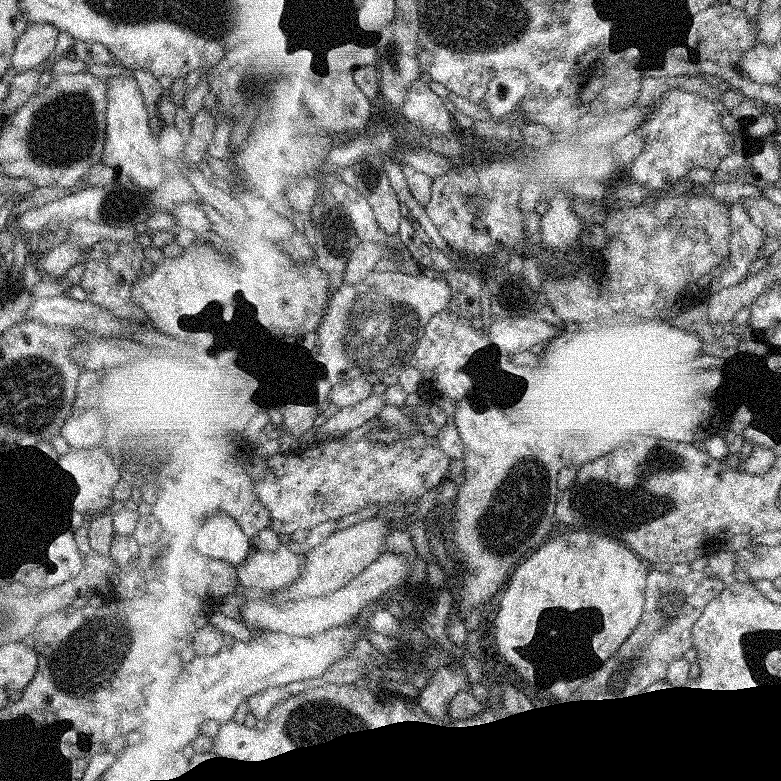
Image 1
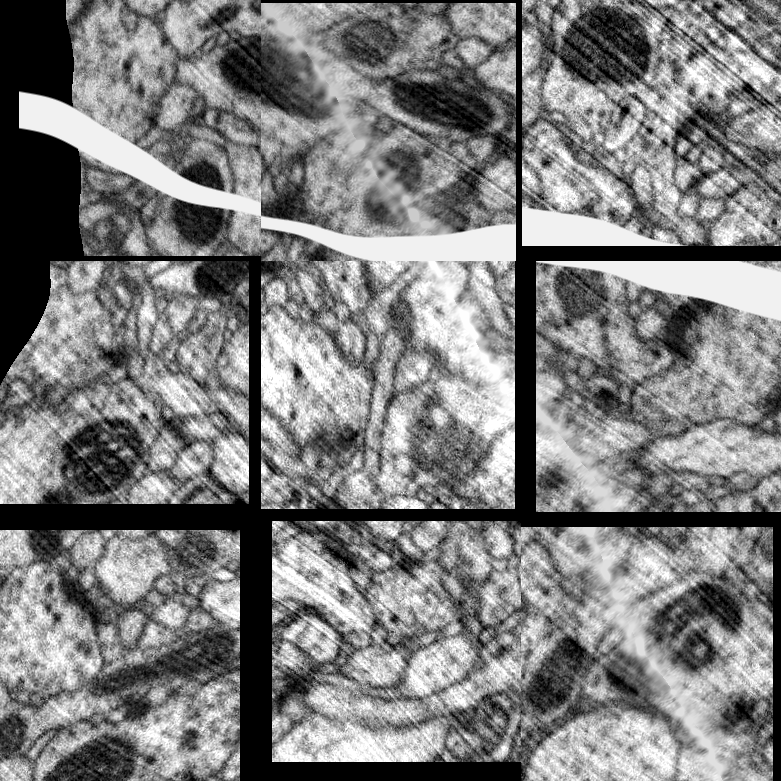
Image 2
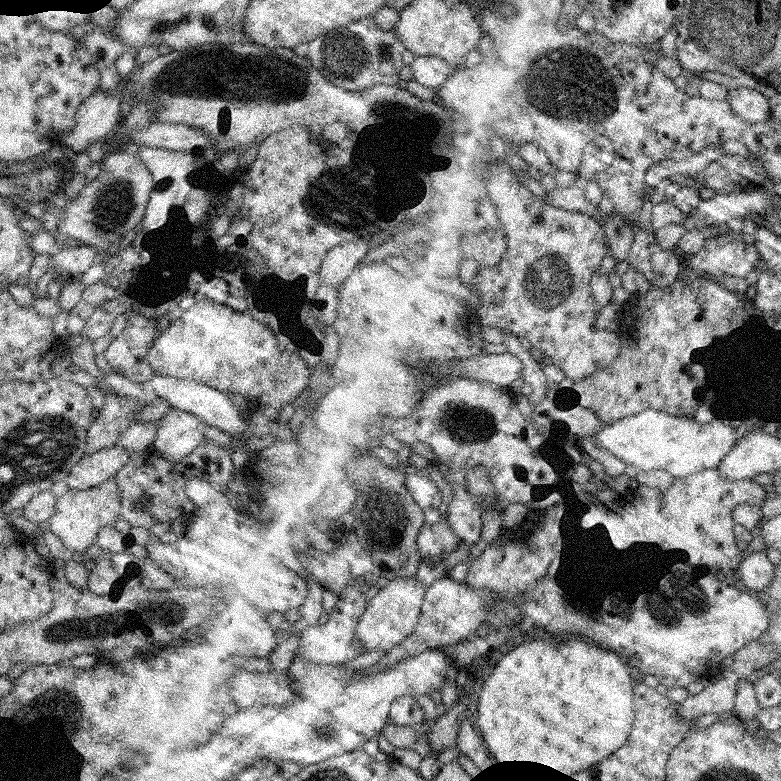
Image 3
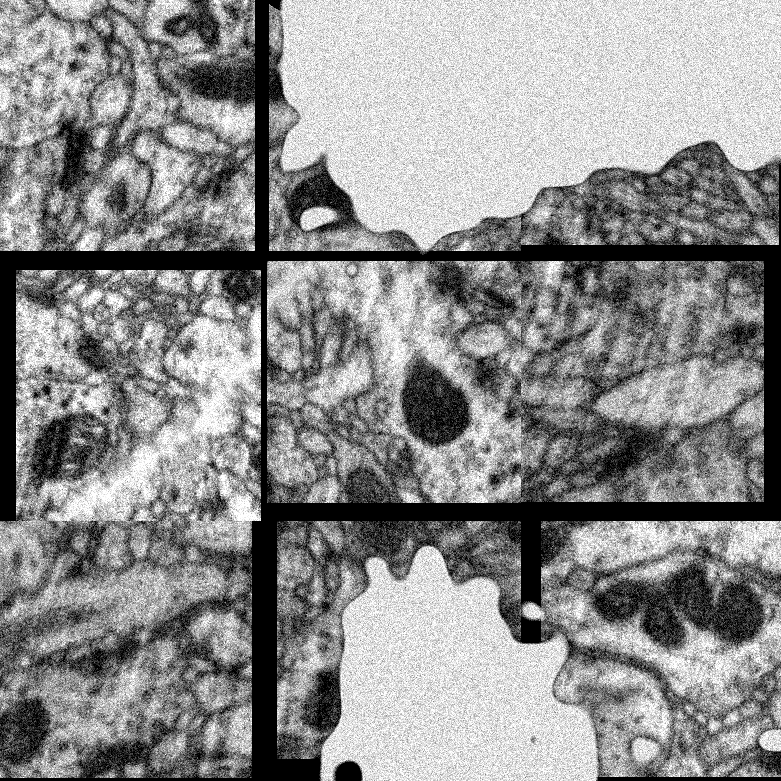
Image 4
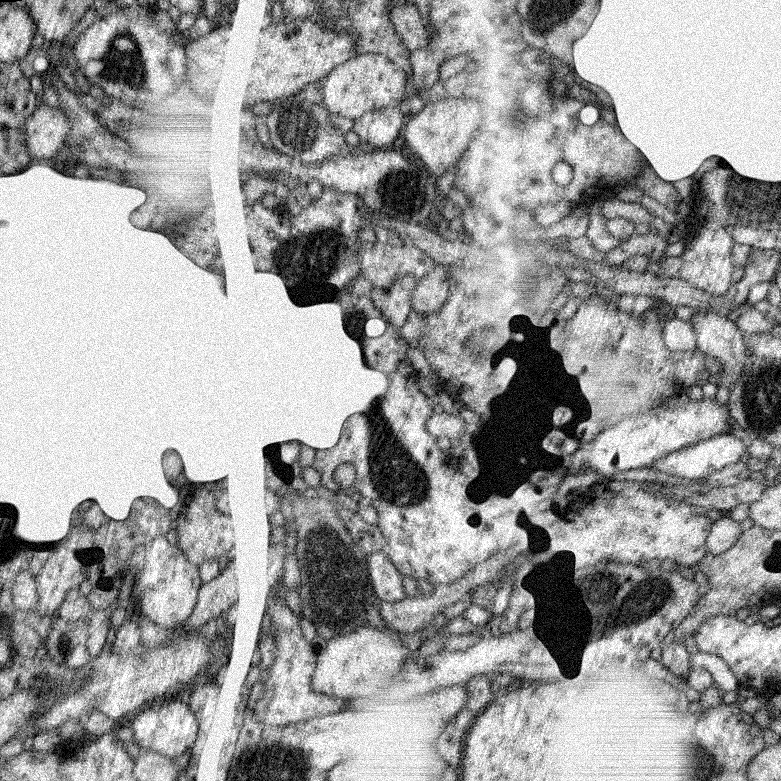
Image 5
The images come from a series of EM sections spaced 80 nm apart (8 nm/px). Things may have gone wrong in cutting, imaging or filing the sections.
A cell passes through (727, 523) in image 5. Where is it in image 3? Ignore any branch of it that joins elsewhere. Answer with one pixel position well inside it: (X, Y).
(756, 573)

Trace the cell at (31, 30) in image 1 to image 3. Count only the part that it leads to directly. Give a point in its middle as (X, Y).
(98, 113)

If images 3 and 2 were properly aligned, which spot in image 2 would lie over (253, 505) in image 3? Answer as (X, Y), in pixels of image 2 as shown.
(338, 528)

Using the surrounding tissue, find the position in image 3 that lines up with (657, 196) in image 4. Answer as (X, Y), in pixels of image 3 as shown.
(666, 223)

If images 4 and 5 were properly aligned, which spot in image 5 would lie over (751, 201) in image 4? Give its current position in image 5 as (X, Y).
(689, 244)

